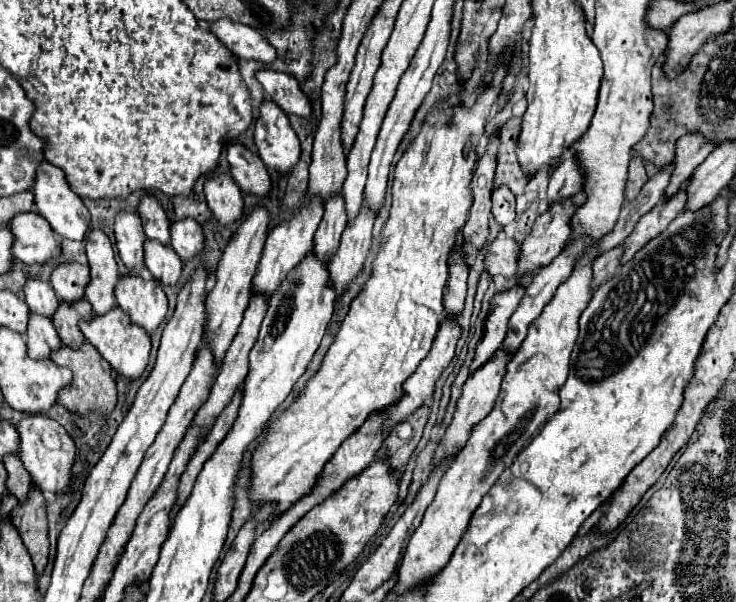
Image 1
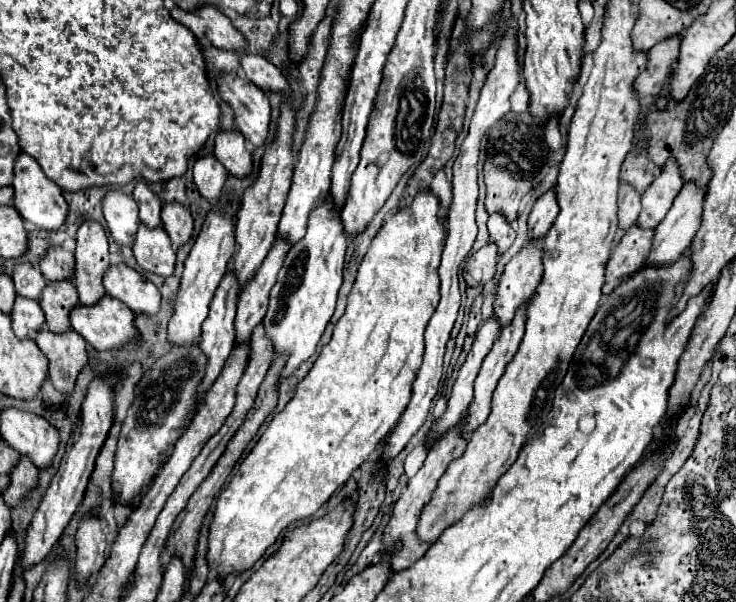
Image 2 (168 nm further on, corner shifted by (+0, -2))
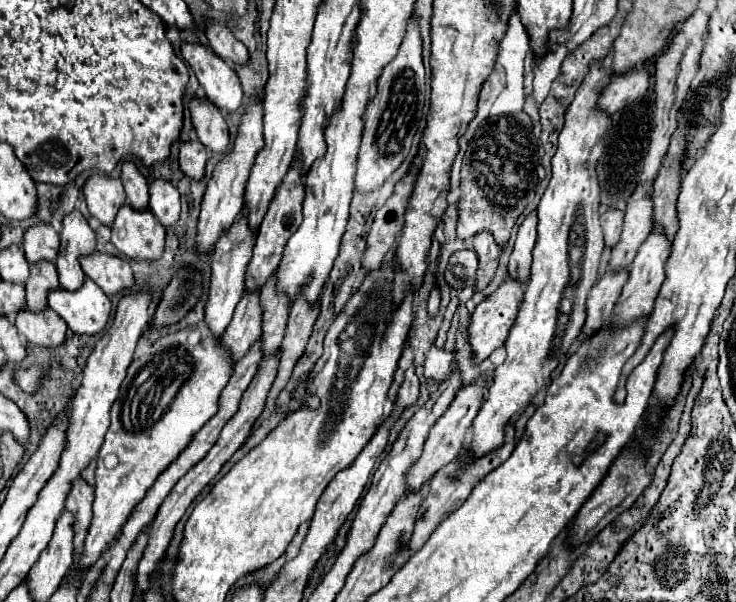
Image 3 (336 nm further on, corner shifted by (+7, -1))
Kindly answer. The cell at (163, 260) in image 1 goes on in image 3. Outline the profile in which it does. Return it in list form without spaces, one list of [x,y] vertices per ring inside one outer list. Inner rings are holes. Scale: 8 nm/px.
[[[122,206],[112,224],[112,244],[134,260],[158,260],[164,252],[164,226],[150,210],[132,210]]]

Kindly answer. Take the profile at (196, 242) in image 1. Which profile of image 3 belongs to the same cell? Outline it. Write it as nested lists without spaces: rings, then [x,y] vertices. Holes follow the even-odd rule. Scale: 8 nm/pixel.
[[[156,180],[150,184],[150,212],[162,222],[162,226],[174,226],[180,216],[180,194],[174,184]]]

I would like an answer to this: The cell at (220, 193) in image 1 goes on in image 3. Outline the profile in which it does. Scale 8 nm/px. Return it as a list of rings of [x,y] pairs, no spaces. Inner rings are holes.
[[[184,142],[180,146],[180,170],[192,178],[192,180],[202,180],[206,172],[206,160],[208,152],[200,142]]]

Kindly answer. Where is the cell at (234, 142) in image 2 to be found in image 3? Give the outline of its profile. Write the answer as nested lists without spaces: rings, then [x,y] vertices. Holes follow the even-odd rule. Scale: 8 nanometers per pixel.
[[[192,100],[190,114],[200,142],[210,148],[212,154],[224,154],[230,144],[230,132],[222,112],[208,100]]]

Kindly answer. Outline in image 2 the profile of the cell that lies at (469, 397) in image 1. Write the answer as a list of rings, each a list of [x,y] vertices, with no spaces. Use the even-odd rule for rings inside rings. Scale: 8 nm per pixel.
[[[453,427],[451,435],[445,435],[445,439],[441,439],[441,443],[437,443],[437,447],[433,447],[433,451],[427,455],[423,467],[419,469],[419,473],[409,479],[407,491],[403,491],[399,501],[395,503],[393,515],[391,515],[391,519],[389,519],[389,523],[383,531],[383,537],[381,537],[383,549],[379,551],[381,555],[389,555],[389,567],[391,567],[393,573],[401,571],[401,569],[407,569],[411,563],[421,559],[425,555],[425,551],[429,549],[429,545],[425,541],[421,541],[417,531],[415,531],[417,523],[419,523],[419,517],[421,517],[425,505],[429,503],[433,491],[437,489],[437,483],[443,477],[443,473],[447,471],[449,463],[459,459],[463,455],[465,447],[467,447],[467,439],[457,439],[457,427]]]

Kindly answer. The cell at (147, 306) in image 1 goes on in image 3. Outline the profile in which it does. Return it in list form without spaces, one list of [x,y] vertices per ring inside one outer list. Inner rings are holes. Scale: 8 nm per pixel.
[[[94,252],[92,256],[82,258],[82,270],[88,278],[92,278],[108,296],[114,296],[122,290],[130,290],[134,286],[134,274],[126,260],[106,254]]]

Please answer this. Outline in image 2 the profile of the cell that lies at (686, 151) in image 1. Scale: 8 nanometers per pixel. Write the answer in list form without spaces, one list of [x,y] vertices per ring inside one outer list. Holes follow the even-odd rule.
[[[667,163],[665,171],[651,183],[651,187],[641,195],[641,215],[637,225],[641,229],[655,229],[673,205],[673,199],[681,191],[681,175],[677,175],[677,163]]]

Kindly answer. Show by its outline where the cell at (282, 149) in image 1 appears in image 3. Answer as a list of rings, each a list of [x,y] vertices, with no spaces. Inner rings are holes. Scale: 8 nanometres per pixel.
[[[182,44],[182,58],[194,70],[206,98],[224,114],[236,112],[244,98],[238,74],[230,64],[200,44]]]

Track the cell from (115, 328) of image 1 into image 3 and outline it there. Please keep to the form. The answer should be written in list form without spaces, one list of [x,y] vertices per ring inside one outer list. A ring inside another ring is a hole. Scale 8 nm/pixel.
[[[86,278],[82,290],[68,292],[60,288],[50,292],[48,306],[68,324],[74,334],[88,336],[104,330],[112,312],[110,298],[90,278]]]

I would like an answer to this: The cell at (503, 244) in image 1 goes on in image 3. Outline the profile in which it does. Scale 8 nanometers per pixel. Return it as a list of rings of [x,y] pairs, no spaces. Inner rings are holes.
[[[460,250],[450,256],[444,276],[452,288],[466,288],[474,286],[476,270],[478,270],[478,254],[474,250]]]

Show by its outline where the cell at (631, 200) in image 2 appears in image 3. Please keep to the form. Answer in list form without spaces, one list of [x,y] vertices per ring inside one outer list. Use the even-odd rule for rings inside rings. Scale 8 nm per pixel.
[[[608,208],[600,216],[600,222],[602,222],[606,246],[614,246],[620,240],[620,232],[622,232],[622,224],[624,224],[624,212],[618,208]]]

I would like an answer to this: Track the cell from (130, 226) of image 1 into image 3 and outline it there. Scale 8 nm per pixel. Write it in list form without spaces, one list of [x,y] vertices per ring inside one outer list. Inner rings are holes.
[[[94,174],[84,184],[84,196],[88,202],[88,210],[94,218],[98,218],[104,226],[112,226],[118,210],[126,204],[126,194],[122,182],[110,176]]]

